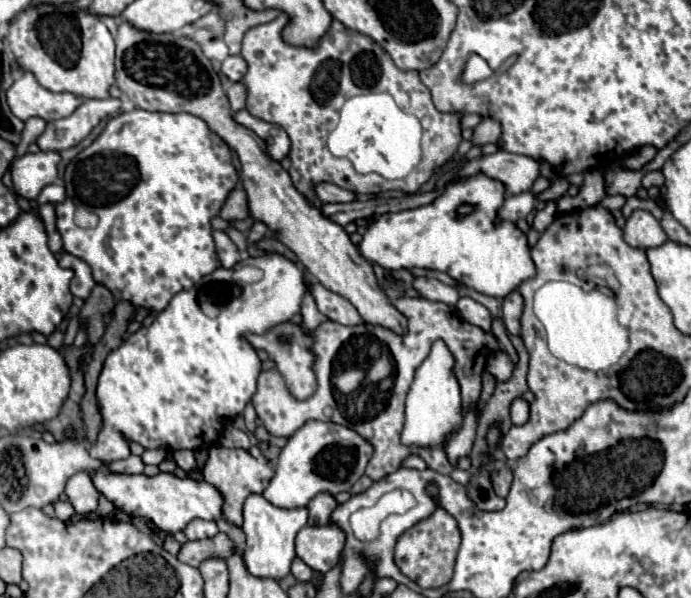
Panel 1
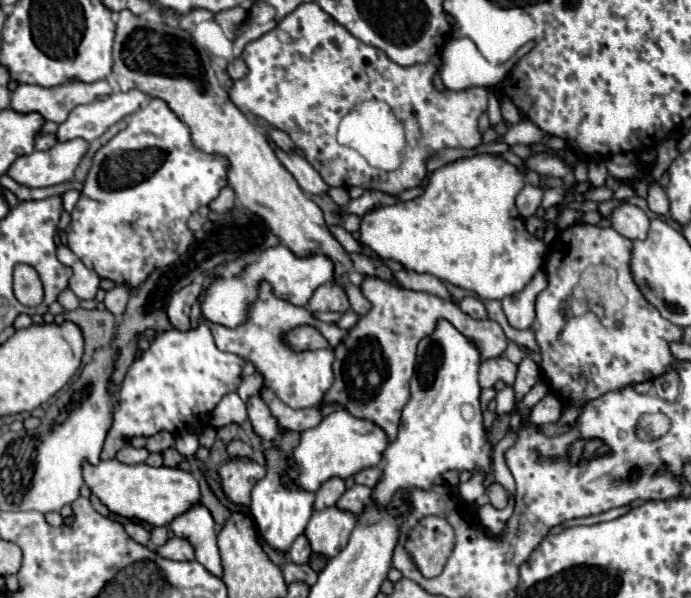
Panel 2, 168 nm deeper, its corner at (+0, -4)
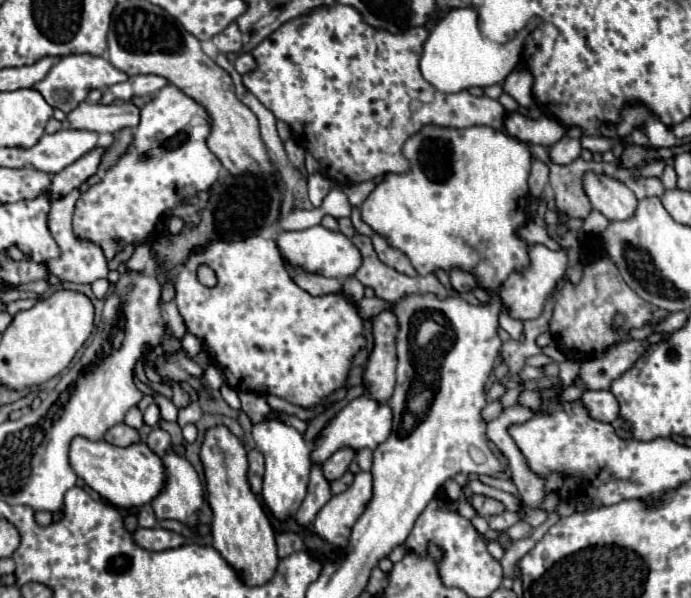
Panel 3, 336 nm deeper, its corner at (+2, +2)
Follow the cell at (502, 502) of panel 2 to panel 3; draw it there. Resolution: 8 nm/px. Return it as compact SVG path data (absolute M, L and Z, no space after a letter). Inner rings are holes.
M473 496L471 500L471 506L477 510L479 516L483 518L489 518L489 516L495 516L495 514L503 514L505 508L501 502L497 500L491 500L491 498L485 498L485 496Z

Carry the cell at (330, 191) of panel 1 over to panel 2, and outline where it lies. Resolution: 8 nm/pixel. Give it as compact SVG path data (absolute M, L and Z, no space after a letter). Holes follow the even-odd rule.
M271 144L277 158L281 160L281 164L293 174L293 178L297 180L297 184L307 192L307 194L327 194L329 184L319 176L319 172L299 154L287 154L283 150L279 150L275 144Z

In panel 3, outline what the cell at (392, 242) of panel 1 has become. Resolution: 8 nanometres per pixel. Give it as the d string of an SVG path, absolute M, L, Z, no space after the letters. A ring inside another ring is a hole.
M427 124L407 138L403 156L409 160L409 170L401 174L385 174L363 202L361 218L395 248L403 250L419 274L429 274L437 268L451 270L451 266L475 266L479 286L497 290L511 270L523 270L523 266L527 266L529 244L517 234L527 220L529 204L527 180L531 170L531 150L527 142L489 126L443 128Z

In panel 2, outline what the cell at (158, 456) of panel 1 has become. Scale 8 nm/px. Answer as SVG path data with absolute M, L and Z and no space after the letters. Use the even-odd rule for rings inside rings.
M159 432L157 436L151 436L149 440L147 440L147 450L149 452L159 452L159 454L163 454L167 448L171 448L171 446L175 446L175 438L171 436L171 434L167 434L167 432Z

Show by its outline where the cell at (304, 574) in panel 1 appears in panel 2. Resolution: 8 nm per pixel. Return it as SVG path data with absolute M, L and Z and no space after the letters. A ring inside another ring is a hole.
M299 536L299 538L293 542L293 546L291 546L291 550L289 550L289 556L291 556L291 560L293 560L295 564L307 564L307 562L309 562L309 558L311 558L311 548L309 548L309 542L305 540L305 536Z

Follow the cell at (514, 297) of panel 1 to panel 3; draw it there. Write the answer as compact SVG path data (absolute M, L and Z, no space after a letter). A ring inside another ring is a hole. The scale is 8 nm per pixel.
M533 244L529 248L529 266L521 272L513 272L499 291L507 312L519 320L531 320L531 318L541 316L545 302L549 300L551 292L557 286L557 280L565 276L565 268L567 268L567 250L553 252L543 244ZM555 274L557 274L557 280L555 280Z

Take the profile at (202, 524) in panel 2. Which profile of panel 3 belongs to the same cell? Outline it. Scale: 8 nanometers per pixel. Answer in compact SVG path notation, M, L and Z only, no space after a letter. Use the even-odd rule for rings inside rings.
M167 452L163 456L165 466L165 486L151 500L151 506L159 520L173 518L185 524L199 524L197 510L203 504L203 486L195 468L187 458L177 456L175 452Z

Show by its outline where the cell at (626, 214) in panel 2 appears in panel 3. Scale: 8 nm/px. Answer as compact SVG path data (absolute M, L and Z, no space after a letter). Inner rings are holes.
M585 172L581 182L593 210L607 216L607 220L623 220L635 214L637 198L623 182L595 172Z

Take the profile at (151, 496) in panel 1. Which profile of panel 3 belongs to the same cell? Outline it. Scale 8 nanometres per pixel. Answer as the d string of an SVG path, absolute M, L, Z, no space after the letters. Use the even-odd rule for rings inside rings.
M77 436L69 448L69 464L75 470L75 474L85 480L87 486L91 486L105 500L109 500L113 506L119 506L119 508L149 504L151 498L159 494L165 482L163 462L155 452L149 450L145 442L137 442L121 448L105 440L89 440L89 438Z

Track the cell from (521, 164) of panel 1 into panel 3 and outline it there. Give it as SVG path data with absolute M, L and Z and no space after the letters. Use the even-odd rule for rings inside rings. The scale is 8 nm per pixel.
M561 138L557 144L551 146L551 158L557 164L569 164L581 154L581 140L579 138Z

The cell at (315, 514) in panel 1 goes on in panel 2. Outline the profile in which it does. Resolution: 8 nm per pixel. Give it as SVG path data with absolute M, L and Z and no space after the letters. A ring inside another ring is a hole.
M327 480L315 494L315 510L325 510L329 506L335 506L337 500L343 496L345 492L345 482L343 480Z

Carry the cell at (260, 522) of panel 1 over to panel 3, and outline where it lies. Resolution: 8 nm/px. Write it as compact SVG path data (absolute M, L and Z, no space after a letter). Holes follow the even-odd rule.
M263 420L253 424L253 440L265 458L263 476L263 502L277 520L285 520L301 506L307 494L309 470L311 470L311 446L303 436L289 424L281 420Z

